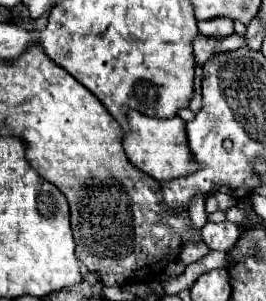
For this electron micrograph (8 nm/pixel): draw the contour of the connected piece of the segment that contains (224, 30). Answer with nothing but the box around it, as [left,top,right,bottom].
[199,18,233,36]

